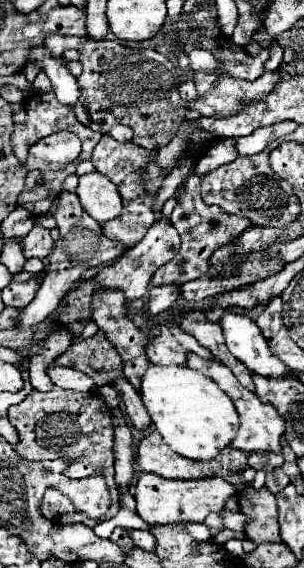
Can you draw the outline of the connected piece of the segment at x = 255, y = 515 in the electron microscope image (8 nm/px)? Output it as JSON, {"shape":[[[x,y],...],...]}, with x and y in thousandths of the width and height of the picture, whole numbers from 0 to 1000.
{"shape":[[[813,856],[780,870],[786,898],[826,908],[826,919],[806,926],[806,944],[839,958],[865,954],[924,954],[918,923],[911,923],[911,880],[872,856],[832,859]]]}

